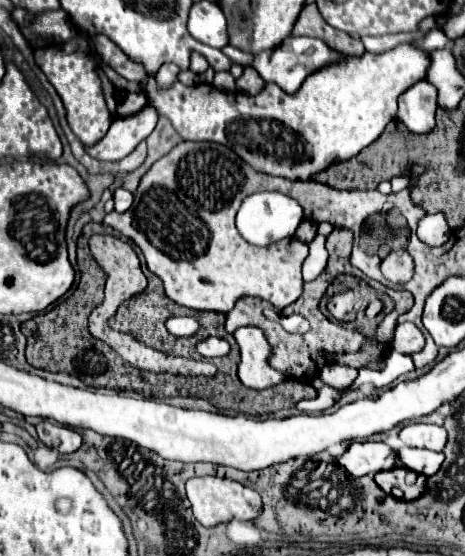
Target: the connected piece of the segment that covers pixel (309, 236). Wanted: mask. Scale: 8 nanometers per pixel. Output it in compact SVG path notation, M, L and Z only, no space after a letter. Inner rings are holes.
M304 220L296 230L296 238L300 238L302 242L312 242L314 236L316 236L316 224L314 222Z

